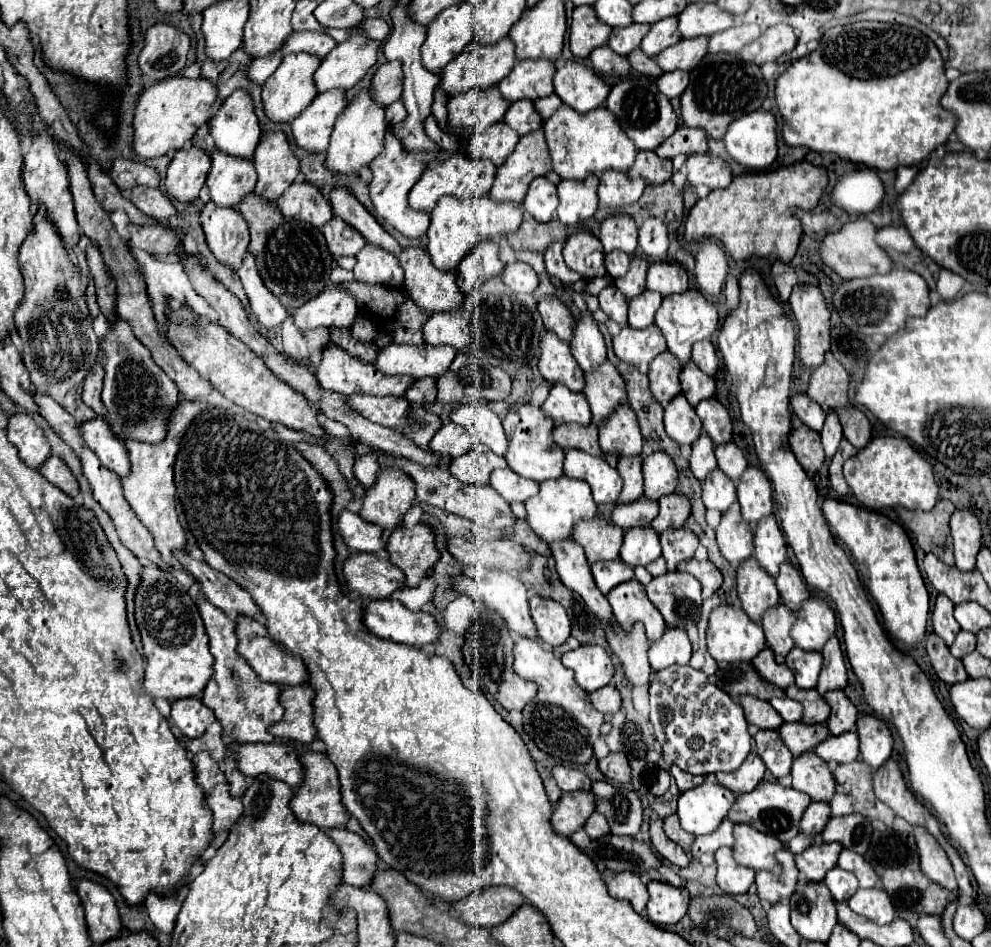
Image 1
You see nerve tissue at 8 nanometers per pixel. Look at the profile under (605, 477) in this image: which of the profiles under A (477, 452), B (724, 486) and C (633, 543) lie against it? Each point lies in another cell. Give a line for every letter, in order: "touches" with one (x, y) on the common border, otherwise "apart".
A: apart
B: apart
C: apart

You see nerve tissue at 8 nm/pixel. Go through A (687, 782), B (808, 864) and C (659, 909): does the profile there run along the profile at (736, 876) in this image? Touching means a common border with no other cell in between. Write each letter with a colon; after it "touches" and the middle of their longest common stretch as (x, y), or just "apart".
A: apart
B: apart
C: apart

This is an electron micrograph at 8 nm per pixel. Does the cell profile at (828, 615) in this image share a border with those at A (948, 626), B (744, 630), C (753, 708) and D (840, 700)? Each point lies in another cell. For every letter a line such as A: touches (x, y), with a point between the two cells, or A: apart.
A: apart
B: apart
C: apart
D: apart

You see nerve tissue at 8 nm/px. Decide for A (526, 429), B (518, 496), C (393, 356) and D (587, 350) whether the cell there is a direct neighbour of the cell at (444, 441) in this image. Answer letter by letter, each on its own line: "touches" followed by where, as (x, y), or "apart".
A: apart
B: apart
C: apart
D: apart

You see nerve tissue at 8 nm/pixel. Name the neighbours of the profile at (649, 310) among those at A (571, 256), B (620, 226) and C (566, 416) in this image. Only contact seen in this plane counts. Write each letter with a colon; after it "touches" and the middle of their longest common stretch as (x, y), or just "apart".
A: apart
B: apart
C: apart

